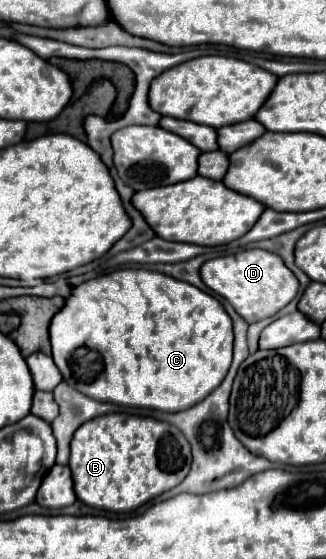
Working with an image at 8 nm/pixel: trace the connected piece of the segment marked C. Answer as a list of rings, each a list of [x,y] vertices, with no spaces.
[[[127,268],[79,284],[51,320],[53,360],[63,380],[89,398],[121,406],[181,412],[219,386],[233,360],[231,318],[217,298],[171,276]]]

